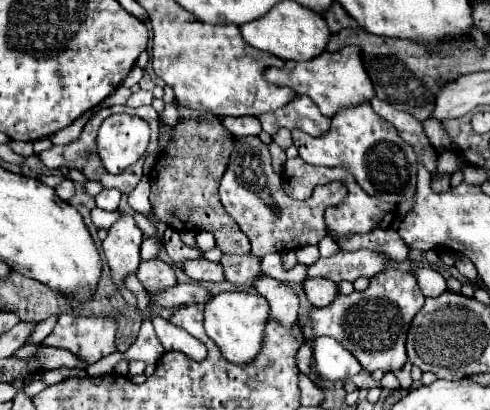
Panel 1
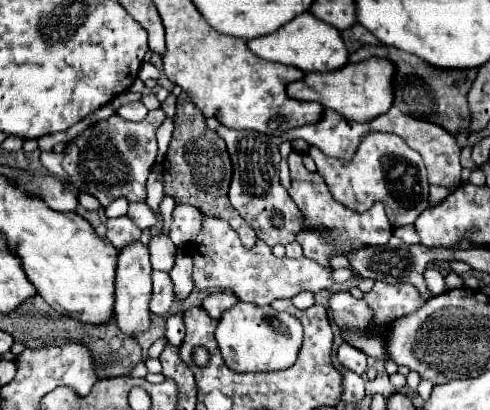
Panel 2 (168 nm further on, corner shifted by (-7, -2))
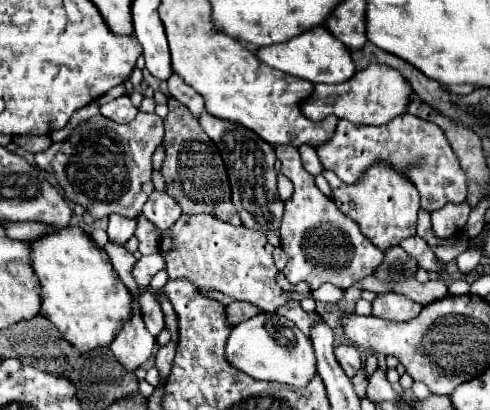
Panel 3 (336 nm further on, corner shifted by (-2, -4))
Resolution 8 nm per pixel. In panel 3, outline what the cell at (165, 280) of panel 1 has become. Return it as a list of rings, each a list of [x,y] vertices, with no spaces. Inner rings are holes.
[[[144,292],[140,296],[140,306],[142,306],[142,320],[146,324],[146,330],[156,338],[164,328],[162,308],[160,308],[160,304],[154,300],[154,296],[150,292]]]

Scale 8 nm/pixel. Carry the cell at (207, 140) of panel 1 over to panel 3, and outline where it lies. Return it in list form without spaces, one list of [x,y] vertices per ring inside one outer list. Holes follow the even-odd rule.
[[[176,98],[168,100],[168,116],[164,120],[164,152],[166,158],[162,162],[160,172],[166,180],[166,192],[180,204],[186,214],[212,214],[224,222],[240,226],[240,216],[232,204],[232,192],[224,162],[216,144],[206,136],[198,118]],[[180,106],[180,108],[178,108]]]

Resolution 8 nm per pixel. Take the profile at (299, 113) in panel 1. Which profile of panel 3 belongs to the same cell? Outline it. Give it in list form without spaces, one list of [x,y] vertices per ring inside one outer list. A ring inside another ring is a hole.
[[[402,114],[398,118],[394,118],[390,124],[384,126],[362,126],[362,124],[352,124],[348,120],[340,120],[338,128],[332,136],[332,140],[320,148],[316,148],[324,170],[332,170],[342,182],[346,184],[354,184],[358,182],[366,170],[378,162],[384,162],[388,166],[392,166],[394,170],[398,170],[402,176],[410,178],[410,182],[416,186],[416,190],[420,192],[420,200],[422,200],[422,210],[426,212],[434,212],[440,210],[442,206],[446,206],[448,202],[460,204],[466,200],[468,196],[468,178],[466,172],[462,170],[456,154],[450,150],[450,144],[446,140],[446,136],[442,134],[442,130],[436,124],[430,124],[422,118],[416,118],[412,114]]]

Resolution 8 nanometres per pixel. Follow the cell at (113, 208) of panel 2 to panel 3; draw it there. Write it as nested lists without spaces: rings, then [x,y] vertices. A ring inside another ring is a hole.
[[[112,214],[110,220],[108,220],[108,230],[106,232],[108,232],[110,242],[126,244],[134,236],[136,226],[138,226],[138,220],[136,218],[122,218],[122,216]]]

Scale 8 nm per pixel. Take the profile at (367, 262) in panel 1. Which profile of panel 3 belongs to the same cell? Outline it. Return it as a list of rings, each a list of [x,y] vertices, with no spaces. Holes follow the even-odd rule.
[[[182,214],[170,230],[160,232],[160,254],[166,260],[170,278],[188,278],[202,292],[208,292],[208,288],[212,288],[212,290],[218,290],[218,292],[234,298],[234,300],[250,302],[250,304],[262,308],[264,312],[274,312],[276,308],[284,306],[290,300],[290,294],[280,290],[280,286],[276,284],[278,268],[274,266],[272,254],[268,254],[264,250],[264,244],[266,244],[264,236],[266,234],[262,234],[258,230],[250,230],[246,226],[236,228],[236,226],[222,222],[210,214],[192,214],[192,216]]]

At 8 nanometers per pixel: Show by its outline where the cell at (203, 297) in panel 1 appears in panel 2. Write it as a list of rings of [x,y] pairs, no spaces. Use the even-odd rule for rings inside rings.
[[[215,292],[215,294],[209,294],[209,296],[205,296],[205,300],[203,300],[203,308],[205,308],[205,312],[211,316],[211,318],[219,318],[227,308],[231,308],[233,304],[235,304],[235,300],[237,300],[237,296],[235,294],[231,294],[231,292]]]

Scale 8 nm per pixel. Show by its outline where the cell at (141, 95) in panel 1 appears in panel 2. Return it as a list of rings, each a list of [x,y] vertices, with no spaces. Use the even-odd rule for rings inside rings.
[[[139,100],[139,102],[123,104],[123,106],[117,110],[117,114],[123,116],[125,120],[143,120],[143,118],[147,116],[147,112],[149,112],[149,110],[143,106],[141,100]]]

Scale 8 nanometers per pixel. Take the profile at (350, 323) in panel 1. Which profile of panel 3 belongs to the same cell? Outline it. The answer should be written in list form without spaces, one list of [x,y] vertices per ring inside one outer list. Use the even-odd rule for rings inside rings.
[[[382,294],[372,302],[372,306],[376,316],[394,322],[408,322],[410,318],[416,318],[422,310],[420,304],[412,302],[402,294]]]

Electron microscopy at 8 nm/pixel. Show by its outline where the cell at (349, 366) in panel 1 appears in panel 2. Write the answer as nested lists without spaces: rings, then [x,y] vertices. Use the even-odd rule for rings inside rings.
[[[349,344],[339,346],[337,360],[345,370],[353,370],[357,374],[365,374],[365,370],[367,370],[367,354],[363,354],[357,348],[351,348]]]

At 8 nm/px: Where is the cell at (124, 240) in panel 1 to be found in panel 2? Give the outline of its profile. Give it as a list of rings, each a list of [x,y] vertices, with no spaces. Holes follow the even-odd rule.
[[[135,242],[127,244],[117,254],[117,278],[115,278],[115,316],[119,328],[129,334],[137,336],[139,332],[149,328],[149,300],[151,300],[153,271],[149,262],[149,250],[145,244]]]

